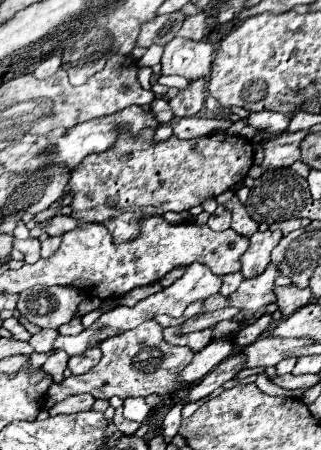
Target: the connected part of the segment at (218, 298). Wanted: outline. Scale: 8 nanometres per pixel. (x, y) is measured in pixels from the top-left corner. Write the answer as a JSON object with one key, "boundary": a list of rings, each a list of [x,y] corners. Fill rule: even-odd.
{"boundary":[[[270,263],[266,267],[266,271],[254,279],[244,279],[240,283],[240,287],[228,295],[228,297],[222,297],[222,295],[212,295],[204,301],[204,311],[216,311],[216,309],[222,309],[222,307],[236,307],[240,309],[238,317],[234,317],[236,321],[244,321],[248,317],[252,317],[258,309],[262,309],[264,305],[268,303],[274,303],[276,301],[276,295],[274,295],[274,281],[276,277],[280,275],[278,267],[274,263]]]}

